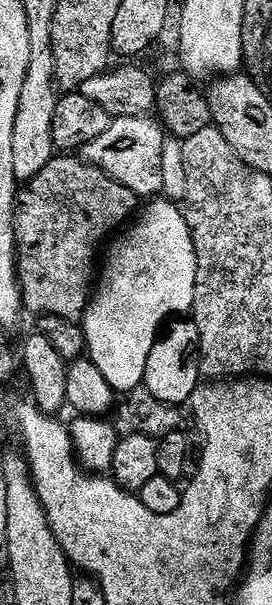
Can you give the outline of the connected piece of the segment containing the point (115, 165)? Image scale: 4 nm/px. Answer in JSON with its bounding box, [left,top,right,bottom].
[81,115,164,197]

